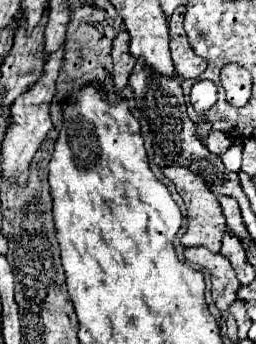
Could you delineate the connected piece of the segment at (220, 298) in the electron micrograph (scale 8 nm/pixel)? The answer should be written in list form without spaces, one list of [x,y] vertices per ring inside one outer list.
[[[204,246],[186,248],[184,256],[188,262],[198,268],[206,268],[212,274],[212,298],[216,306],[226,312],[236,302],[236,292],[240,288],[238,278],[234,278],[232,264],[222,254],[214,254]]]

